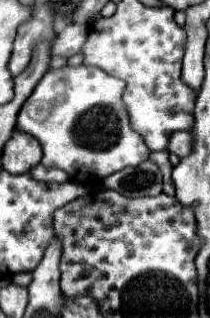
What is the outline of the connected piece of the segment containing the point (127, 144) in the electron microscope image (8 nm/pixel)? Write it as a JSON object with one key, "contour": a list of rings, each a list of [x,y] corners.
{"contour":[[[85,64],[75,68],[63,66],[59,70],[49,70],[41,78],[33,94],[27,98],[27,102],[23,104],[17,118],[17,130],[35,136],[41,142],[45,166],[57,166],[65,170],[71,180],[77,180],[83,184],[101,182],[109,174],[119,172],[121,168],[127,168],[127,166],[141,164],[143,160],[149,158],[149,150],[145,148],[141,136],[129,128],[129,116],[121,100],[123,88],[125,88],[123,80]]]}

